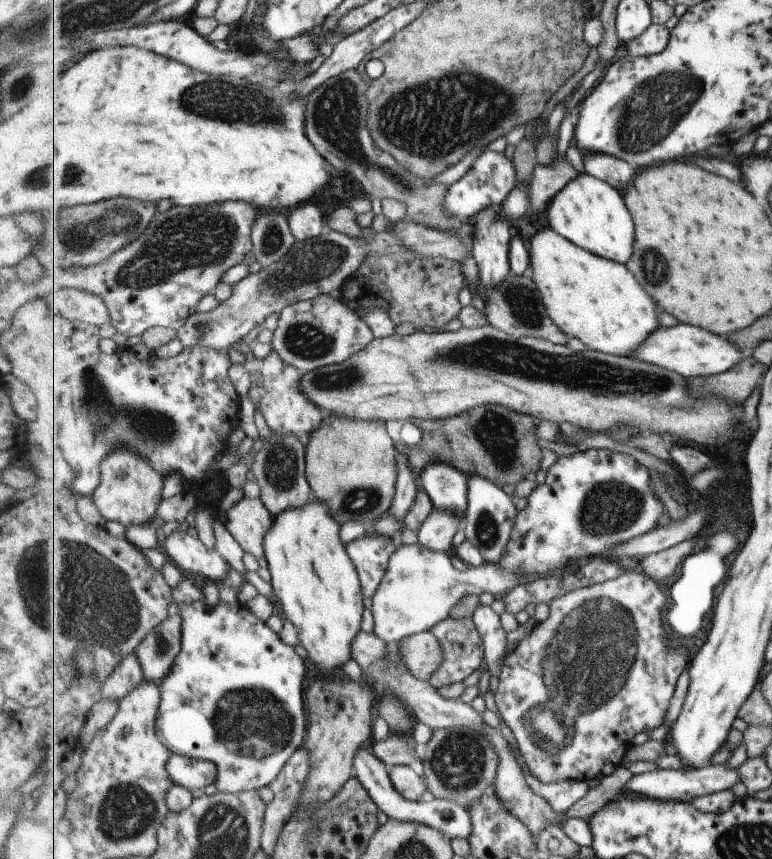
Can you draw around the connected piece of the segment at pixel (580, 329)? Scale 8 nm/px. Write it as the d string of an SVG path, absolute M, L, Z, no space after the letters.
M549 226L537 231L530 238L531 272L530 275L535 280L545 308L555 325L563 330L564 334L570 338L579 338L587 348L612 356L631 358L637 350L649 342L651 334L655 334L662 329L659 322L659 312L655 310L657 304L655 300L643 290L639 280L631 274L631 270L623 264L613 260L603 258L584 250L561 234L552 230Z

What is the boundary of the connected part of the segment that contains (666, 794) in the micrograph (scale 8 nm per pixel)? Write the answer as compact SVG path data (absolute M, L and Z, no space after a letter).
M726 763L719 765L709 764L701 769L678 771L659 769L658 771L637 775L626 785L624 792L625 794L631 794L630 791L632 791L633 793L641 794L641 796L658 800L692 802L699 796L730 790L740 782L742 782L742 779L738 774L738 768L729 769Z

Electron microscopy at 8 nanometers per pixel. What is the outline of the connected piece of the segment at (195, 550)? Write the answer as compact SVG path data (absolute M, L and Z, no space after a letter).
M177 529L164 540L163 551L179 569L201 574L211 582L227 582L230 564L217 552L207 548L191 529Z

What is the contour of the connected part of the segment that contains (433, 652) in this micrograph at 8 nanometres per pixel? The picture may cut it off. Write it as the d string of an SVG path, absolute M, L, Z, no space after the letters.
M432 631L412 635L397 645L405 666L418 680L430 683L445 663L443 646Z

